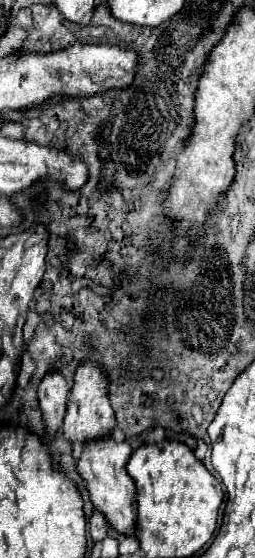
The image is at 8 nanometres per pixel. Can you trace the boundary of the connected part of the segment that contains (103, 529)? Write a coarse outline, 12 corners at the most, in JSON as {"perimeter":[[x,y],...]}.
{"perimeter":[[101,511],[89,517],[93,541],[101,541],[109,533],[109,523]]}

